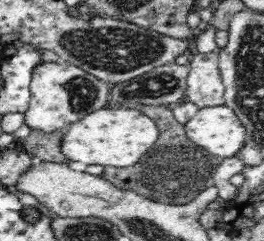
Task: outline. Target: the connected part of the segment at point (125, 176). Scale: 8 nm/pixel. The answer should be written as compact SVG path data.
M140 105L137 110L157 125L158 137L134 167L104 167L104 177L108 181L119 189L134 191L150 201L156 200L165 204L185 204L204 189L215 186L213 175L221 159L196 145L186 135L184 126L174 116L173 106Z

